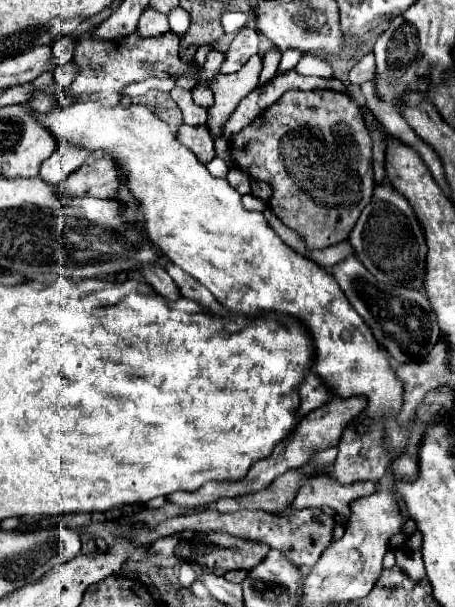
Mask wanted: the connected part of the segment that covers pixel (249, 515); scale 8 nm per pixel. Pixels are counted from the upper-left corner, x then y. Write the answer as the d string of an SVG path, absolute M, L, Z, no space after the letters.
M207 509L207 511L199 511L193 515L181 515L181 517L173 517L163 521L161 525L157 525L155 529L141 529L137 533L139 541L155 541L167 535L173 535L177 531L185 531L185 529L197 529L197 531L223 531L229 535L237 535L243 539L253 539L253 541L261 541L267 543L271 549L279 549L285 555L289 555L289 559L297 561L299 565L303 565L305 569L313 567L321 553L329 547L331 543L331 535L333 535L333 527L335 527L335 519L327 517L321 509L301 509L301 511L293 511L293 509L283 509L283 511L237 511L237 513L219 513L217 509Z

